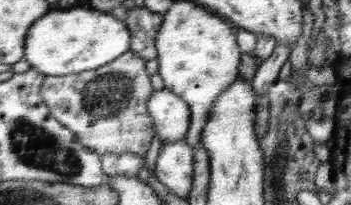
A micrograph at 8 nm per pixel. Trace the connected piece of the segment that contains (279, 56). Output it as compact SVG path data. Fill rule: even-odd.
M276 44L271 57L263 63L259 63L255 76L251 81L257 99L261 98L265 92L268 92L271 85L277 80L279 70L288 60L290 52L291 50L287 46Z

